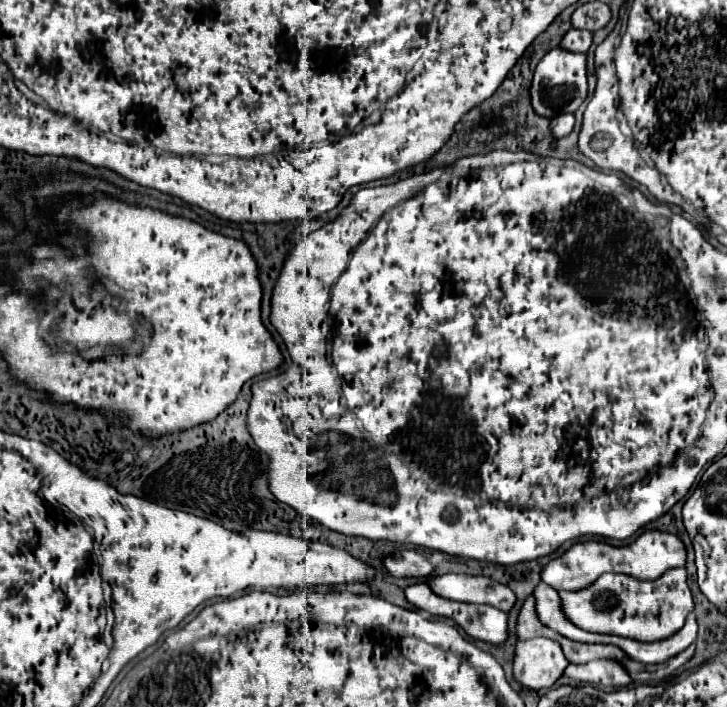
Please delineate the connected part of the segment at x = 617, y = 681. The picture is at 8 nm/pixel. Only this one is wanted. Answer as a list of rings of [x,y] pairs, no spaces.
[[[594,660],[582,666],[568,664],[564,670],[564,676],[584,684],[604,686],[604,688],[622,688],[632,682],[626,670],[614,660]]]

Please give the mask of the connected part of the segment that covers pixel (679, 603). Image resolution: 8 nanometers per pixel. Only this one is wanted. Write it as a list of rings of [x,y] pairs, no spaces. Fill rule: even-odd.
[[[674,568],[656,580],[638,580],[626,574],[602,574],[598,582],[586,590],[560,592],[566,618],[586,632],[616,634],[642,642],[656,642],[670,638],[682,626],[686,616],[694,610],[692,592],[686,582],[686,568]]]

